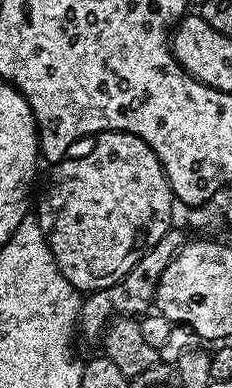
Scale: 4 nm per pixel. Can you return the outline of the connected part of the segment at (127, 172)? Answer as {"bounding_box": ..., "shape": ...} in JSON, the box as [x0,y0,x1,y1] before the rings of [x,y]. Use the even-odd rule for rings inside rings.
{"bounding_box":[36,130,176,292],"shape":[[[103,130],[93,139],[93,142],[94,147],[87,154],[82,154],[79,158],[67,156],[61,162],[55,162],[49,167],[50,179],[47,180],[46,187],[42,190],[42,199],[39,200],[38,211],[36,211],[36,217],[46,237],[46,243],[50,245],[50,251],[60,272],[64,272],[64,280],[68,280],[68,284],[72,284],[80,292],[103,290],[120,281],[138,263],[140,256],[144,256],[144,252],[148,252],[169,232],[172,228],[170,213],[173,212],[174,206],[176,207],[174,193],[170,190],[170,181],[166,179],[166,173],[162,170],[160,160],[154,155],[152,148],[148,148],[148,144],[144,144],[144,140],[140,140],[135,134],[125,134],[122,130]]]}

